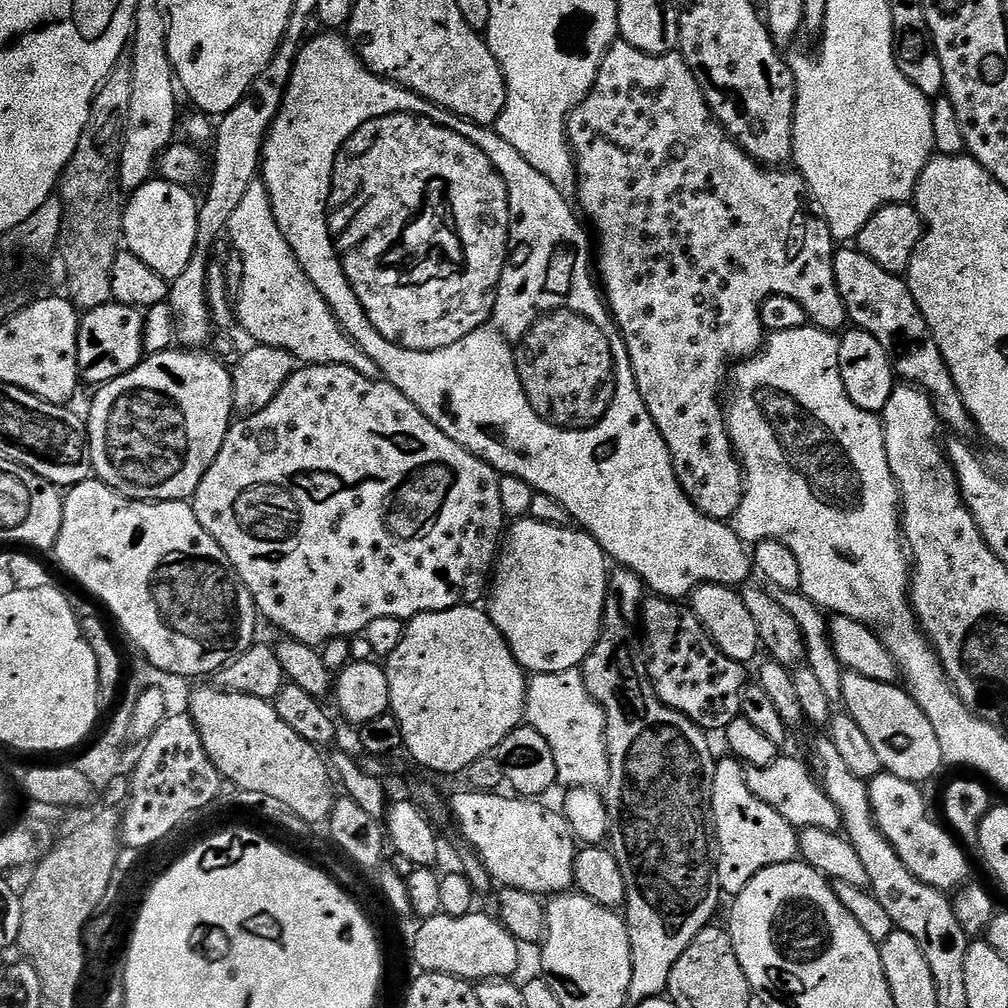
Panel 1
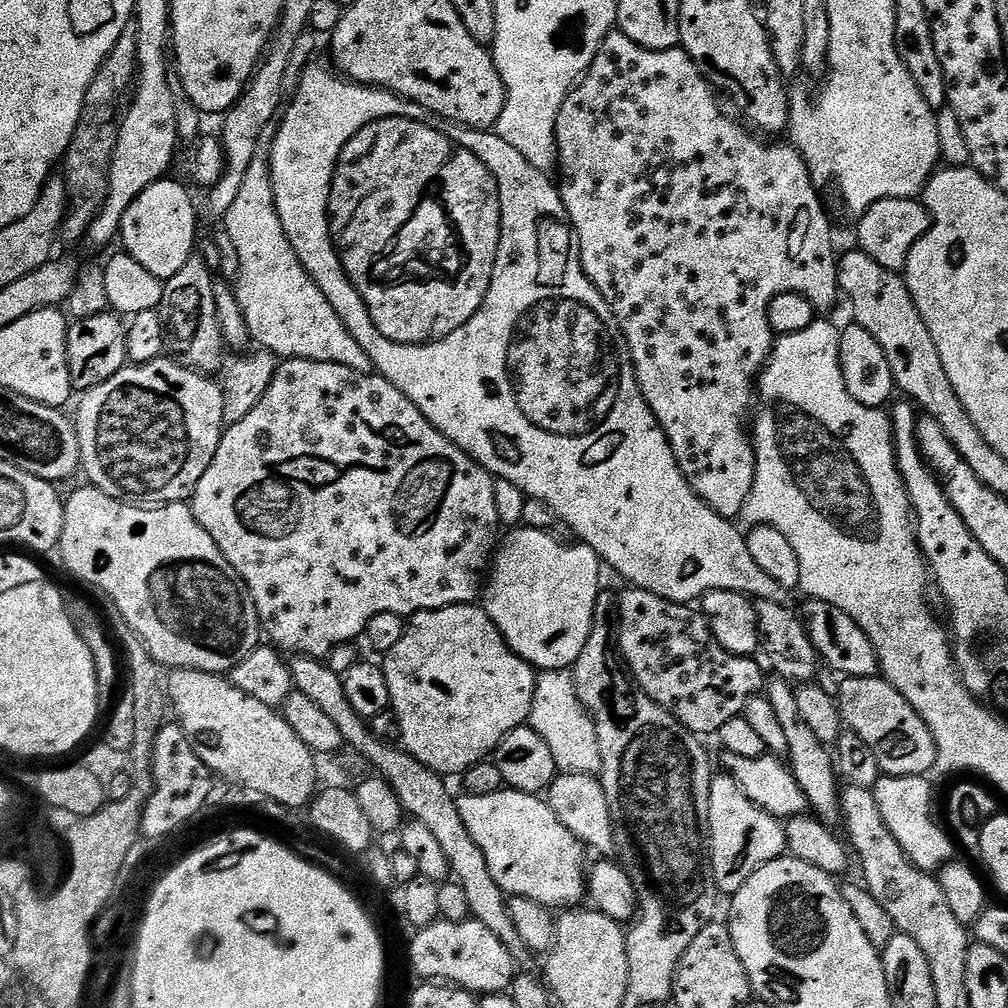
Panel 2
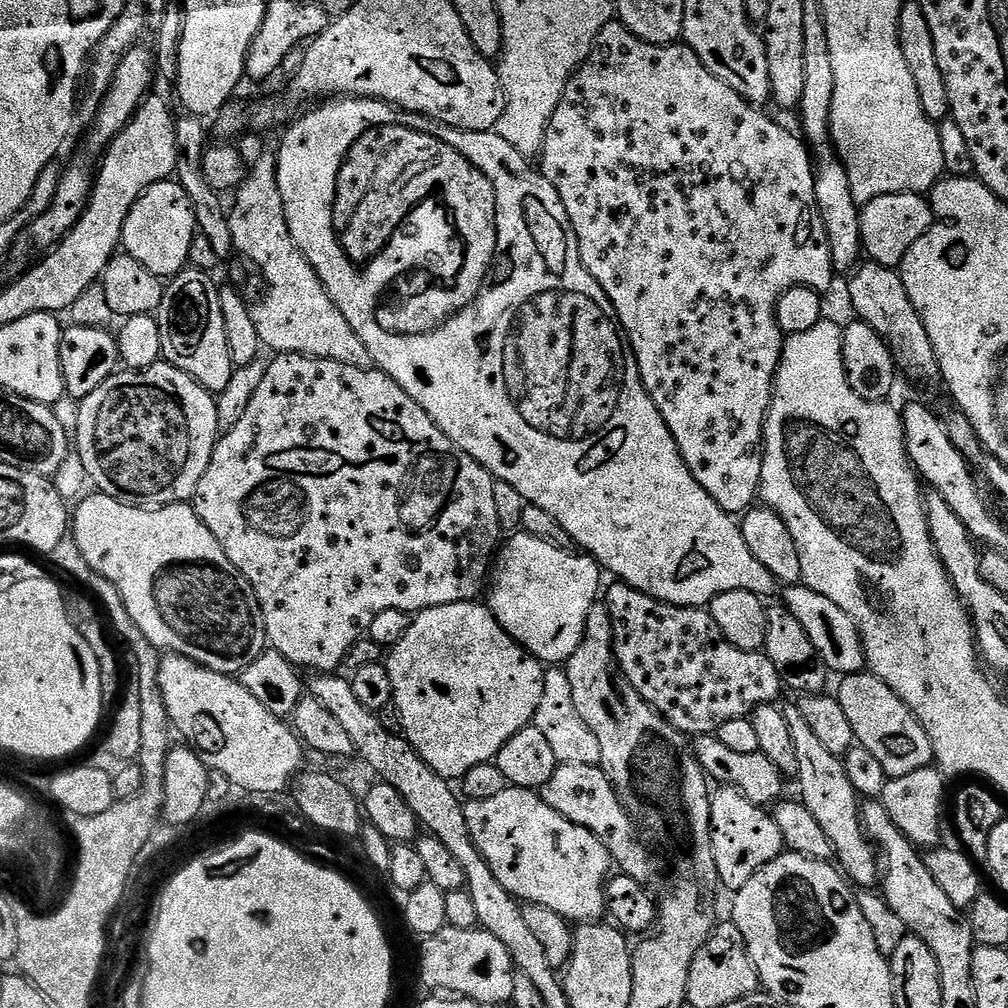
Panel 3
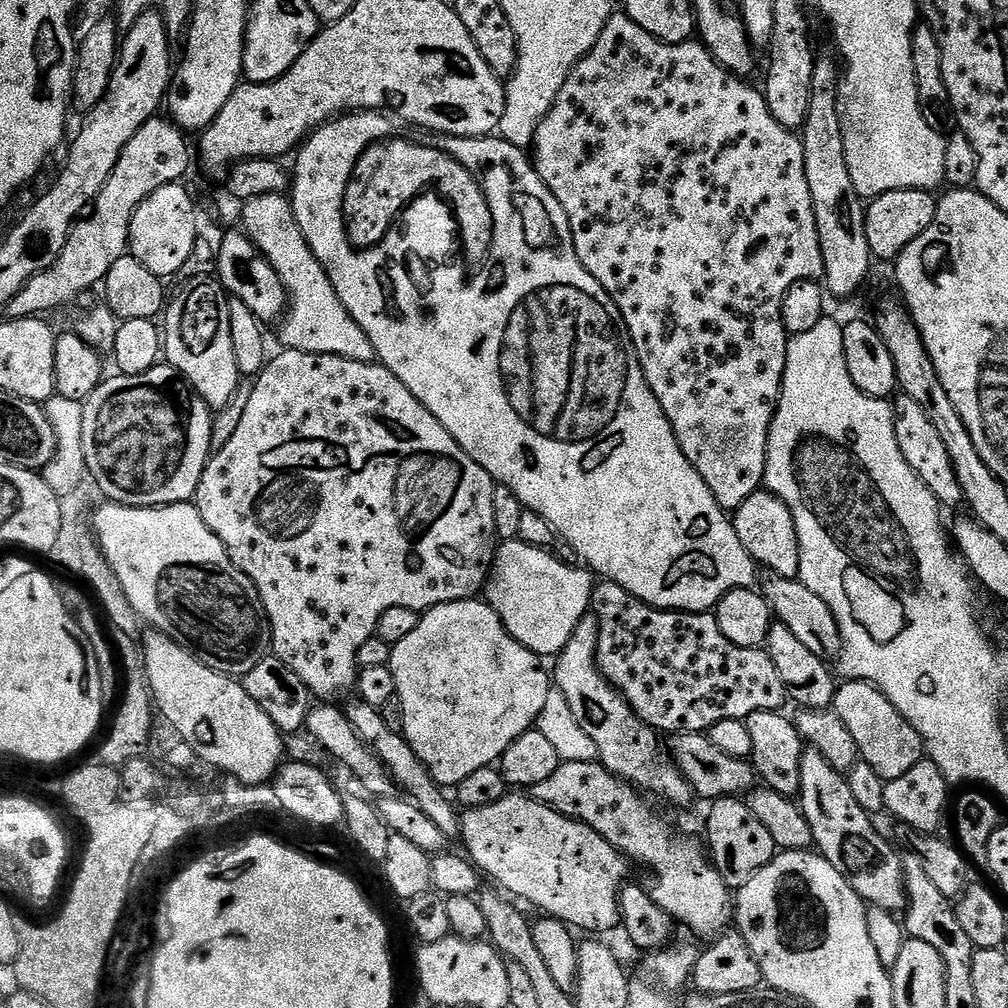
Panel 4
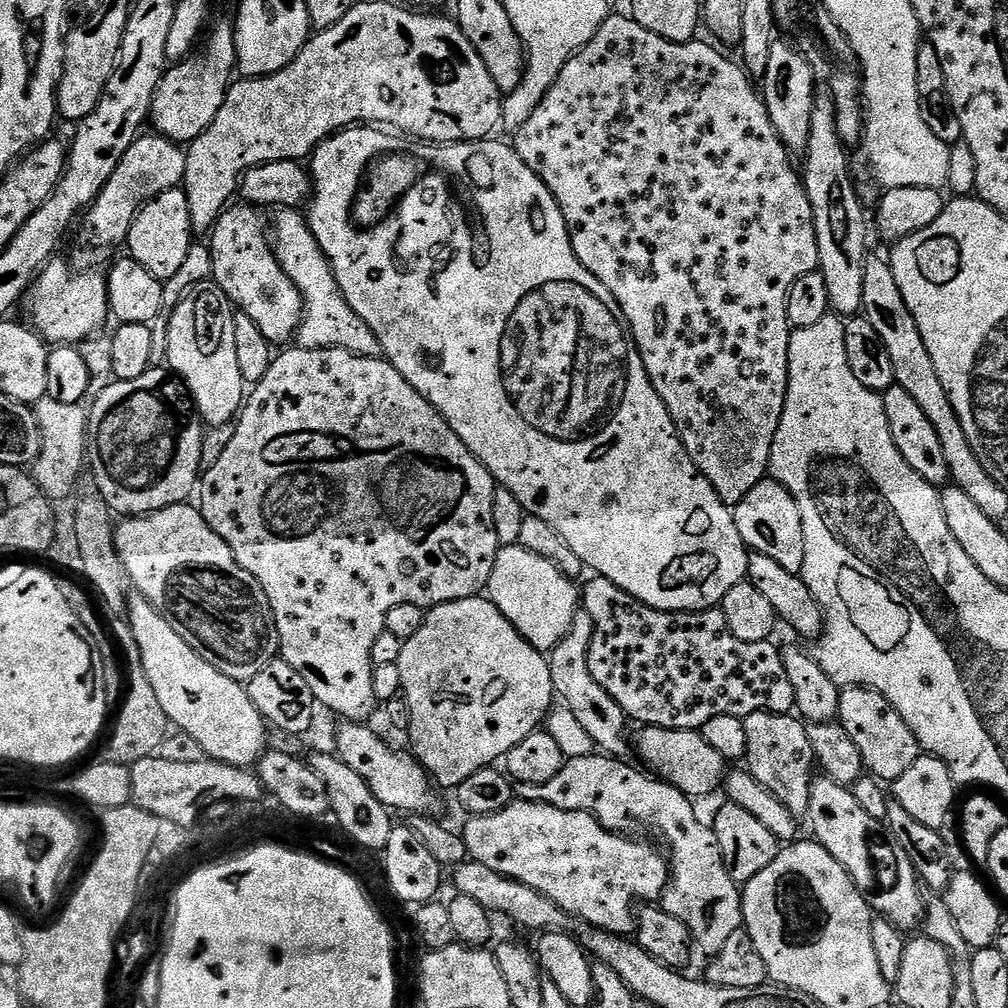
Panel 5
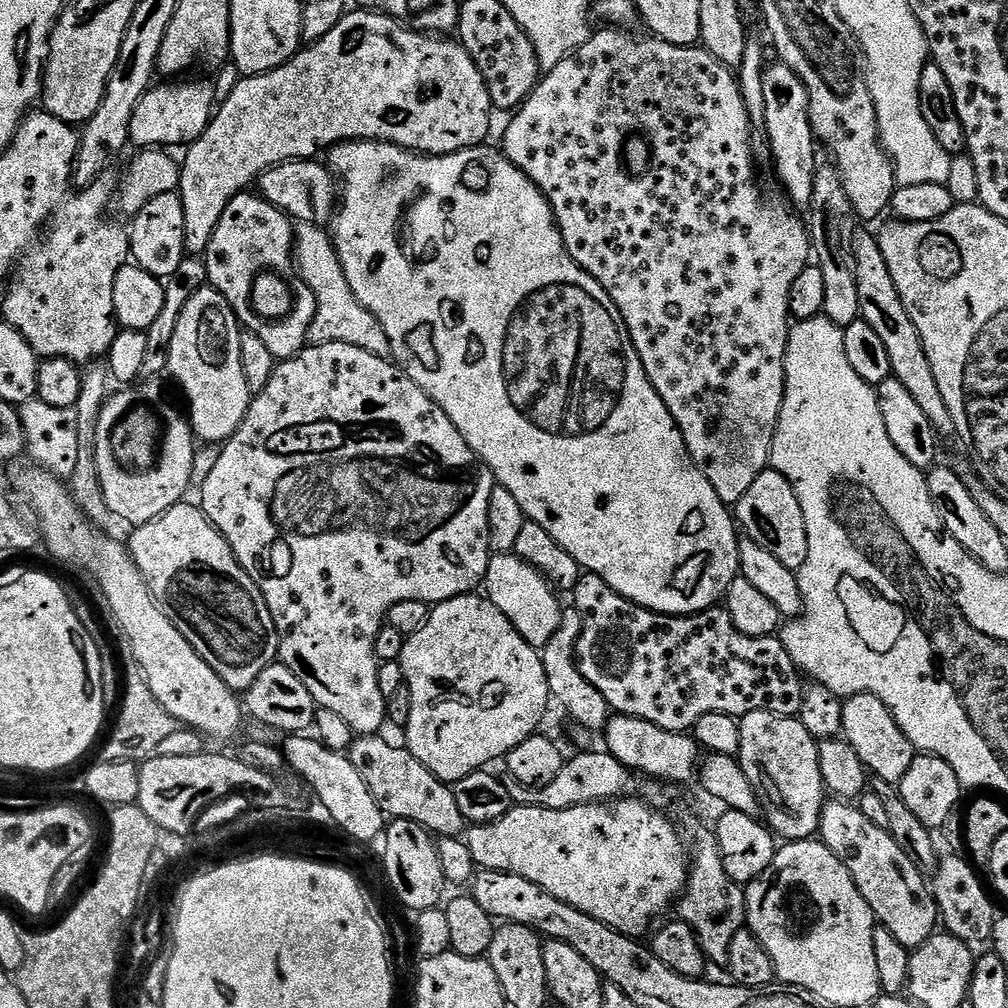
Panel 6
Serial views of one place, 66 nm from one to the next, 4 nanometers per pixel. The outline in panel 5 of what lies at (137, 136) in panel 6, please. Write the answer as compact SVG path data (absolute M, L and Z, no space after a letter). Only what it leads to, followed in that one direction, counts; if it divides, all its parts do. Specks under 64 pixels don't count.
M220 24L216 29L211 29L206 43L203 45L204 52L197 51L182 60L173 63L165 71L162 82L154 94L150 124L159 135L181 146L187 146L193 140L199 138L214 122L214 114L222 110L222 102L226 98L230 85L234 80L236 67L236 33L233 25Z

